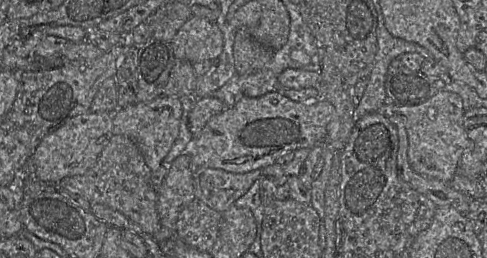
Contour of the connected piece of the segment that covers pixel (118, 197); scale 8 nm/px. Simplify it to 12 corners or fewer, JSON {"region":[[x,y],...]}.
{"region":[[113,134],[59,187],[154,236],[157,188],[136,143]]}

